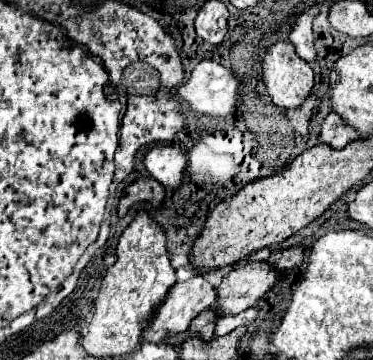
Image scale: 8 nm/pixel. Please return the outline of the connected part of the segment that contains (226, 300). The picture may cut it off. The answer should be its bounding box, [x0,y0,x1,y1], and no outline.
[215,262,279,316]

